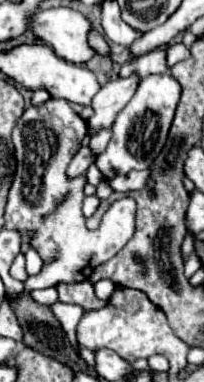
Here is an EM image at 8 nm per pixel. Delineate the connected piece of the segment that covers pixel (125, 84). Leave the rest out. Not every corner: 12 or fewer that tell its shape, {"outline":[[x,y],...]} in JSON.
{"outline":[[139,76],[107,82],[93,98],[87,134],[109,128]]}

